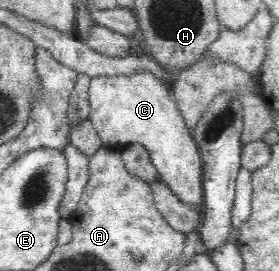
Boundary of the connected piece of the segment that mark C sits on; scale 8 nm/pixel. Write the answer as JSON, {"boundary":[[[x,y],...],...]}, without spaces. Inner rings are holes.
{"boundary":[[[147,71],[112,77],[100,75],[91,78],[88,99],[89,120],[104,147],[143,145],[159,173],[158,181],[164,182],[180,201],[200,211],[204,203],[202,160],[192,131],[185,124],[170,88]]]}

